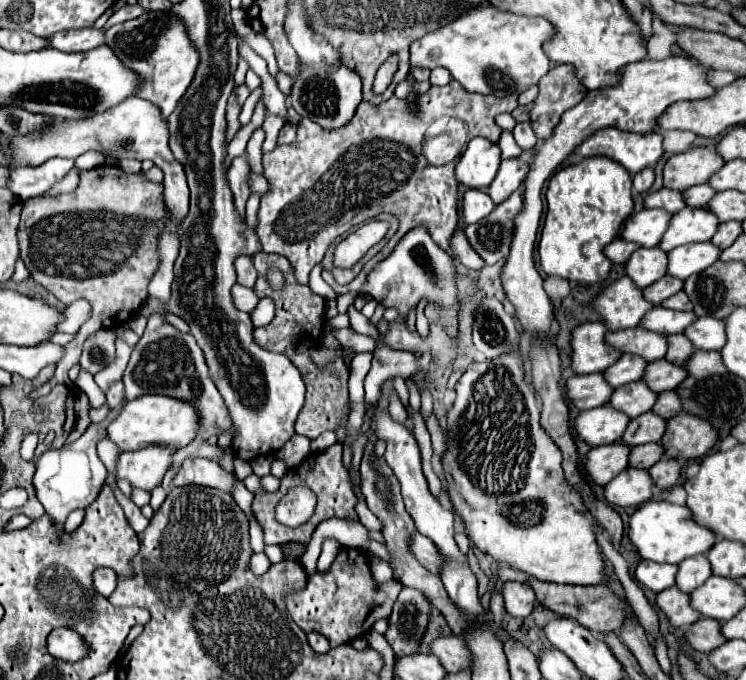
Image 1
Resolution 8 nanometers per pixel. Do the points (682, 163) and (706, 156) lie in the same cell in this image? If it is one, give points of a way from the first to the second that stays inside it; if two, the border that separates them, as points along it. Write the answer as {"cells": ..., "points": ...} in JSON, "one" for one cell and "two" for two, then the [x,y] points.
{"cells":"one","points":[[696,161]]}

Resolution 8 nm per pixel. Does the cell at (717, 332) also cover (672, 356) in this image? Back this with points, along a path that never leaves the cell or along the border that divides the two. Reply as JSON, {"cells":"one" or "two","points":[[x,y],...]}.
{"cells":"two","points":[[684,334],[686,335],[686,337],[688,337],[688,339],[690,339],[691,344],[694,344],[694,347],[697,350]]}

